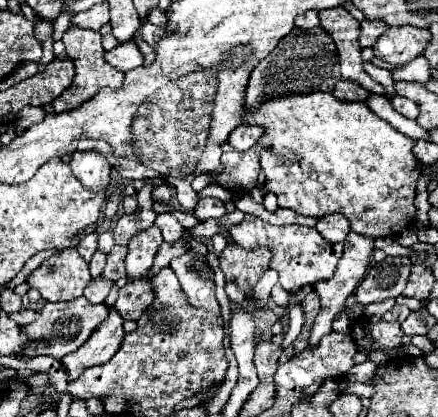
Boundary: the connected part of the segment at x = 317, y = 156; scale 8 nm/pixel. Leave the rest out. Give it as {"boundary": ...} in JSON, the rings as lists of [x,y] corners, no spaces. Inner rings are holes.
{"boundary":[[[308,93],[288,95],[282,99],[270,99],[262,103],[252,115],[244,113],[244,121],[250,125],[262,125],[266,129],[260,139],[260,165],[266,175],[266,189],[278,197],[280,207],[288,207],[300,215],[324,217],[330,213],[342,213],[350,221],[350,229],[362,237],[396,237],[404,229],[416,223],[416,181],[422,171],[422,163],[414,157],[412,147],[416,141],[396,131],[390,123],[376,117],[366,103],[340,101],[332,93]]]}

